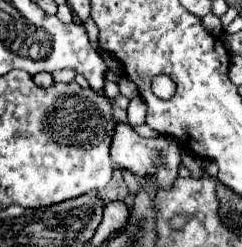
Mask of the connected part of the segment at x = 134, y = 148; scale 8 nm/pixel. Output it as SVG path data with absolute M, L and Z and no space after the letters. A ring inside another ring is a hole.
M117 123L113 143L111 143L111 157L117 167L127 169L137 177L155 177L159 189L169 189L173 187L173 179L177 179L177 169L181 165L181 145L169 135L143 139L133 131L131 125Z

